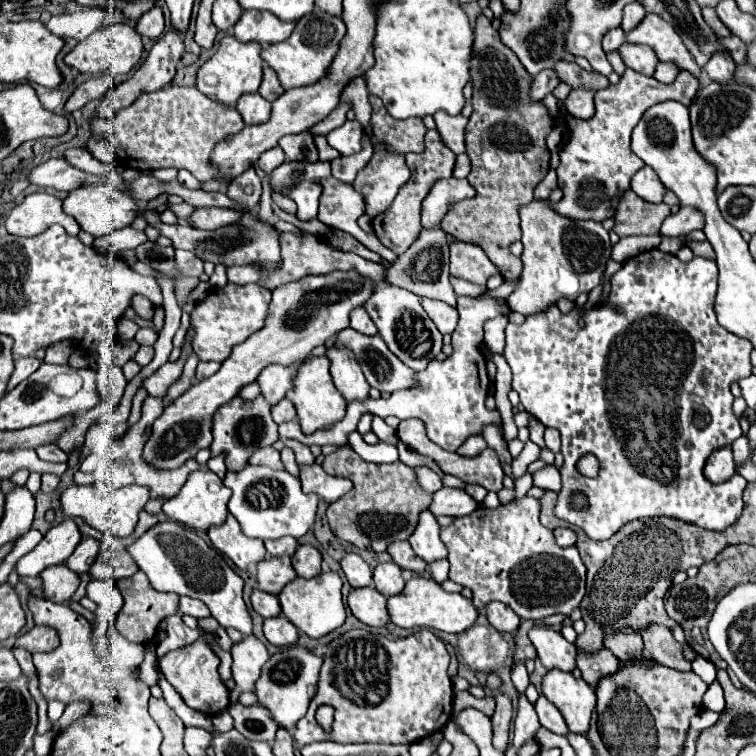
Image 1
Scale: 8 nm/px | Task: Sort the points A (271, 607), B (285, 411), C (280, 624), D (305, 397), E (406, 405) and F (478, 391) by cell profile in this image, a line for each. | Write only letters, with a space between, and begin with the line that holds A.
A
B
C
D
E F

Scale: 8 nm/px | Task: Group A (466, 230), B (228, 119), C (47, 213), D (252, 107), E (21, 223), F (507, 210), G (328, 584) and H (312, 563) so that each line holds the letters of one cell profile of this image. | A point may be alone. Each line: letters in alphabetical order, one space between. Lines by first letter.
A F
B
C E
D
G
H

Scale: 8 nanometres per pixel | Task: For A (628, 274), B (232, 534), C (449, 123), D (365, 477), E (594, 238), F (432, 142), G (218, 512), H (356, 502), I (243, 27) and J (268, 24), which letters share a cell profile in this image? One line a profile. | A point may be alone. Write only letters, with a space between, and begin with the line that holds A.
A
B
C
D H
E
F
G
I J

